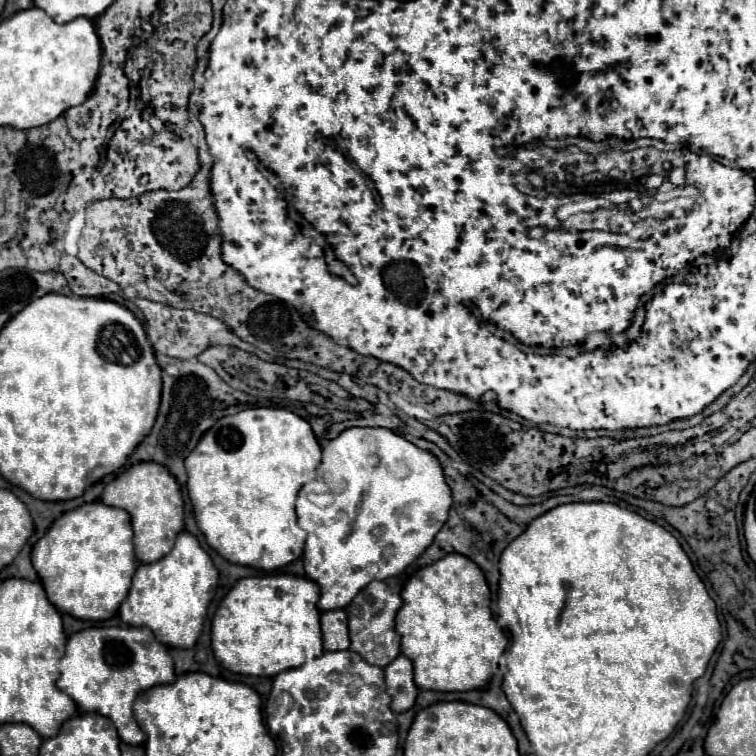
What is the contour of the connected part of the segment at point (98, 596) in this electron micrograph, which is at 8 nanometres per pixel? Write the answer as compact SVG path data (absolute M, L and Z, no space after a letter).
M90 502L62 514L50 526L46 536L34 544L32 564L34 564L34 570L38 572L38 578L46 590L50 604L54 604L60 612L66 612L80 620L94 620L94 622L104 622L112 618L118 612L122 600L128 596L132 576L138 568L136 556L134 556L134 544L132 544L130 514L120 508L104 506L102 502Z

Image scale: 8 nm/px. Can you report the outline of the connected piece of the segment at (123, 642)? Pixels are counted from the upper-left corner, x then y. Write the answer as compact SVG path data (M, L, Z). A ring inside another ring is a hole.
M86 628L76 632L68 644L66 654L60 660L60 678L56 686L64 690L82 712L94 712L114 722L120 740L130 746L140 746L146 734L138 728L132 712L132 704L142 690L160 684L172 684L176 680L174 662L168 648L152 638L148 628Z

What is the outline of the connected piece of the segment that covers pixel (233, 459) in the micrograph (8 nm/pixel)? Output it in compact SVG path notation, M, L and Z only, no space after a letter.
M248 408L234 416L220 418L186 458L186 488L198 528L206 536L208 546L232 564L264 572L274 572L298 560L304 550L306 534L296 522L294 502L300 488L316 476L320 460L322 448L310 424L286 408Z

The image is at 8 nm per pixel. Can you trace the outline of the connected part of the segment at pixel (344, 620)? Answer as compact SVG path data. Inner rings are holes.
M344 610L322 612L320 626L322 626L324 650L348 650L348 646L350 646L348 616Z

